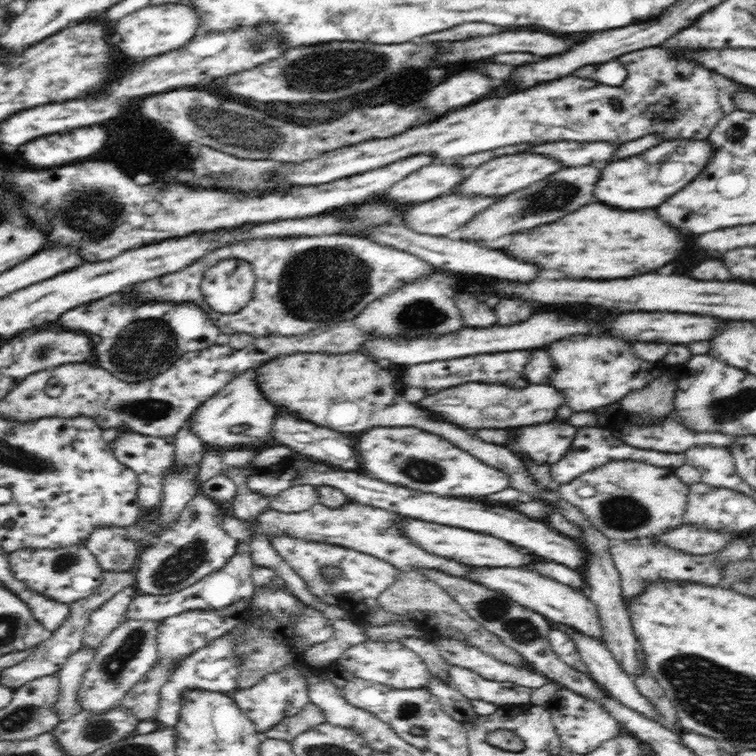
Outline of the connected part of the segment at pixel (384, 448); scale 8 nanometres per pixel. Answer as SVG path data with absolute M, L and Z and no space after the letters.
M370 428L358 438L358 454L362 466L372 472L374 478L438 496L480 498L509 487L505 472L482 463L469 452L446 442L444 437L420 428Z

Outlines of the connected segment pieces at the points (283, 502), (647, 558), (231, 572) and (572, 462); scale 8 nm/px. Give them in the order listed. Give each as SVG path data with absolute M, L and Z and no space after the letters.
M294 484L269 500L269 508L278 512L295 513L311 509L319 503L317 489L309 484Z
M630 540L630 542L612 546L610 554L622 576L622 596L628 602L630 598L634 598L634 594L640 594L650 580L676 580L676 582L688 580L688 582L702 582L702 584L720 584L720 560L724 562L744 560L744 558L750 558L751 550L739 541L731 548L716 550L708 556L688 556L663 544L650 546L650 544L642 544L642 540Z
M238 542L236 554L230 558L229 562L226 562L226 566L222 566L222 569L204 576L194 586L189 586L186 590L168 595L143 593L134 597L125 612L125 620L163 621L170 616L188 612L188 610L224 610L224 608L240 602L240 600L246 600L249 604L250 598L256 594L256 586L251 577L253 567L249 543Z
M580 428L576 432L576 438L572 440L572 446L570 450L564 454L562 460L558 460L551 467L551 477L554 482L558 484L566 484L570 480L574 480L578 474L584 474L592 468L598 468L602 464L608 464L612 460L640 460L640 462L646 462L646 464L656 464L658 468L678 468L687 464L686 456L684 454L668 454L668 452L660 452L657 450L642 450L642 448L632 448L628 446L626 442L614 438L608 434L608 430L604 428Z

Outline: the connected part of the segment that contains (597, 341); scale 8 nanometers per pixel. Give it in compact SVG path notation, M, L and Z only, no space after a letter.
M576 334L548 346L548 354L558 372L552 372L548 384L560 388L573 412L584 412L592 408L611 405L624 398L632 390L648 386L656 376L662 374L660 366L644 362L634 356L632 348L614 336L586 336Z

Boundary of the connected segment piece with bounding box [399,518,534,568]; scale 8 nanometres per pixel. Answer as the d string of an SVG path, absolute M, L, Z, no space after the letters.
M404 518L399 526L403 534L422 550L462 562L466 566L490 566L490 568L510 566L510 568L516 568L516 566L526 566L526 564L534 562L528 554L520 554L512 544L508 544L500 538L494 538L494 536L484 536L478 532L468 532L464 528L448 528L442 524L430 524L430 522L412 520L412 518Z

